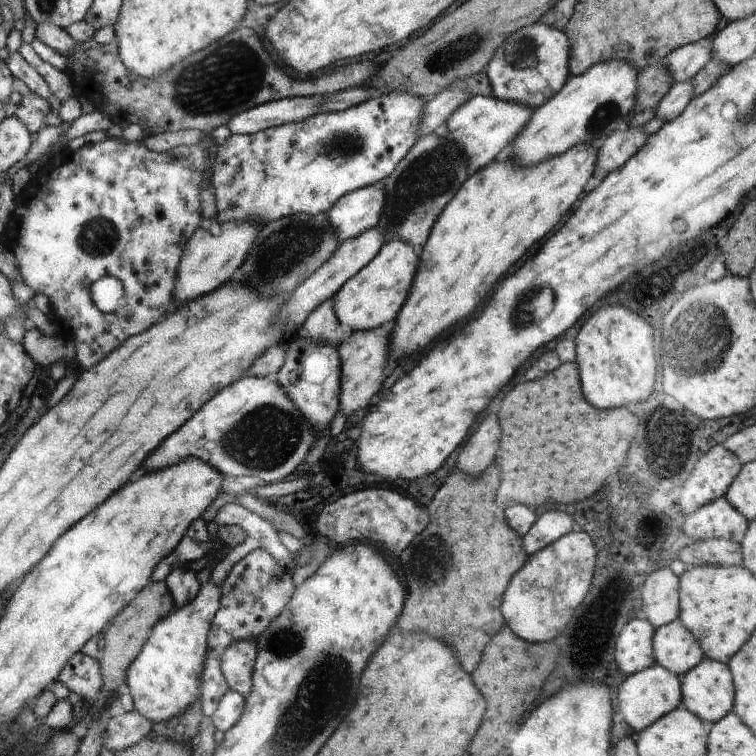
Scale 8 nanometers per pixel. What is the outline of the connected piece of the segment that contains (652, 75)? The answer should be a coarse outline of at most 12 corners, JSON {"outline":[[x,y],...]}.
{"outline":[[658,64],[637,75],[636,108],[656,108],[673,85]]}

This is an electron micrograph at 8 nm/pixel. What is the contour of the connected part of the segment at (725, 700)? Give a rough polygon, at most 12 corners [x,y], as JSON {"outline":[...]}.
{"outline":[[705,657],[680,675],[682,706],[714,724],[732,711],[728,664]]}

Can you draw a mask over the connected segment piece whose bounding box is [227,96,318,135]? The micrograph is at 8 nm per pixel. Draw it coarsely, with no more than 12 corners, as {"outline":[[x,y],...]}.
{"outline":[[314,98],[269,101],[235,115],[230,133],[252,135],[304,121]]}

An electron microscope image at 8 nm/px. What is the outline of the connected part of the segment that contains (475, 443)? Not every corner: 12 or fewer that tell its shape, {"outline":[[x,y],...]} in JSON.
{"outline":[[490,414],[462,446],[458,466],[478,476],[492,464],[500,440]]}

